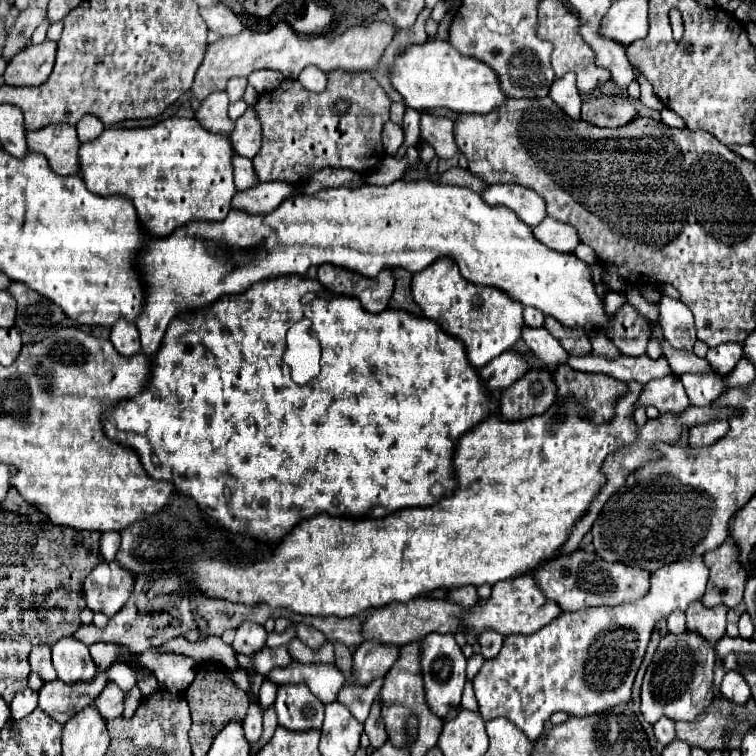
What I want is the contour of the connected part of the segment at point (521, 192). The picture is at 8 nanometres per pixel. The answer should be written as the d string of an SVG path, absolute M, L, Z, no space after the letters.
M488 185L482 193L482 199L488 205L504 205L512 209L526 225L538 225L546 217L544 199L536 195L532 189L524 189L520 185Z

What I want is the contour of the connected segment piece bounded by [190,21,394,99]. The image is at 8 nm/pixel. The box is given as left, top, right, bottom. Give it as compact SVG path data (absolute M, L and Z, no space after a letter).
M280 21L276 27L272 27L266 33L244 29L242 33L234 37L224 37L208 45L204 61L196 73L190 93L196 99L204 99L214 91L224 91L224 85L228 83L228 79L238 75L248 77L252 71L258 71L258 69L274 69L284 73L284 77L298 77L306 65L316 65L326 73L336 67L342 67L354 73L366 71L380 61L392 37L394 37L394 27L382 21L372 23L368 27L350 27L344 35L338 35L332 41L326 35L300 37L286 21Z

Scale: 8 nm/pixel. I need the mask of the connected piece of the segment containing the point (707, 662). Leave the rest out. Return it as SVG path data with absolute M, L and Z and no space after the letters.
M682 633L682 635L666 635L654 657L652 663L646 669L644 683L642 683L642 715L648 723L656 723L662 715L670 717L674 721L694 721L698 713L704 713L704 709L714 699L714 693L710 689L712 683L712 671L716 663L716 653L712 653L712 645L708 641L702 641L702 637L696 637L696 633Z

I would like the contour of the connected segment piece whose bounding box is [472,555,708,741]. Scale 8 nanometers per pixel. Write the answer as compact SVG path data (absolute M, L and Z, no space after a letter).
M684 557L652 573L652 587L648 595L636 603L624 603L616 607L586 607L580 611L562 613L558 619L538 629L534 635L508 635L498 657L488 659L472 681L482 719L490 721L496 717L504 717L512 721L530 741L536 741L544 729L544 723L556 711L586 717L604 709L612 709L616 705L626 705L630 701L632 683L644 659L654 623L666 619L674 609L686 609L692 601L698 601L706 591L706 583L708 567L704 563L704 557Z

